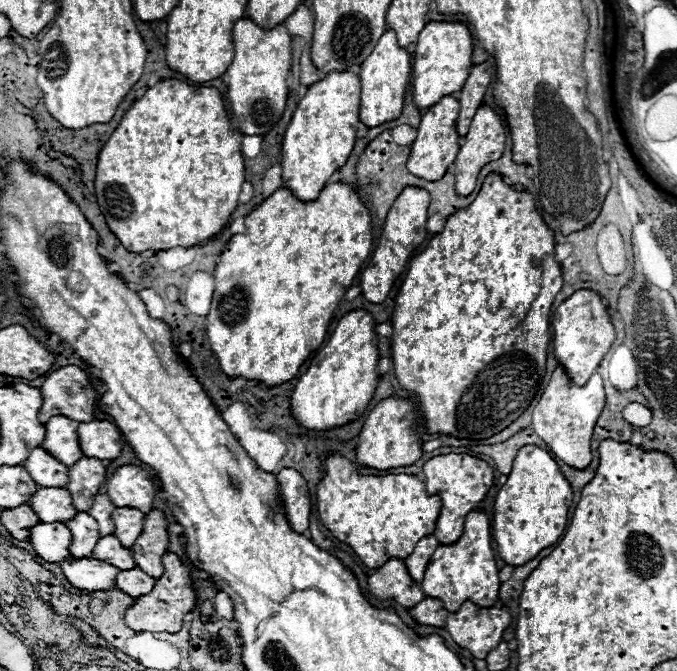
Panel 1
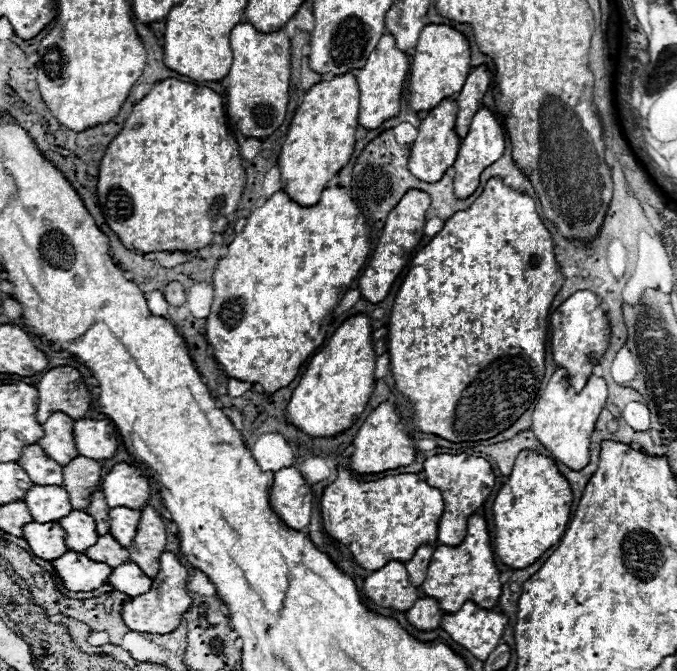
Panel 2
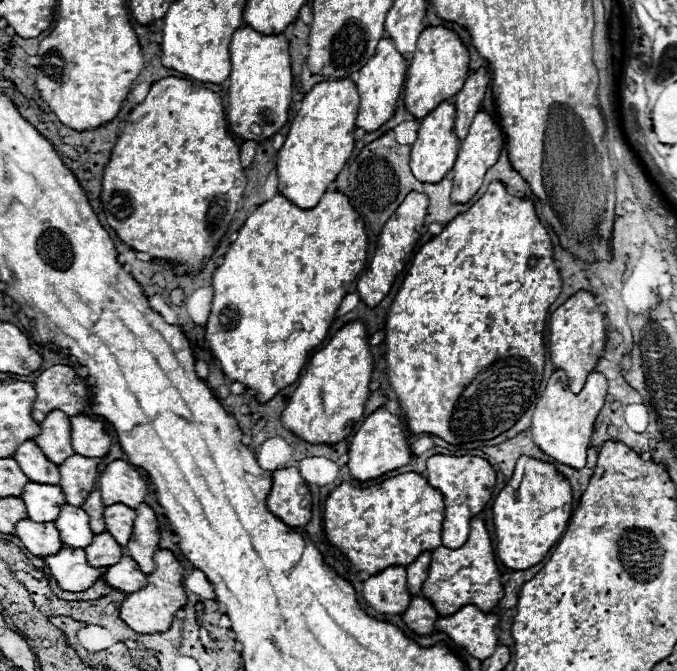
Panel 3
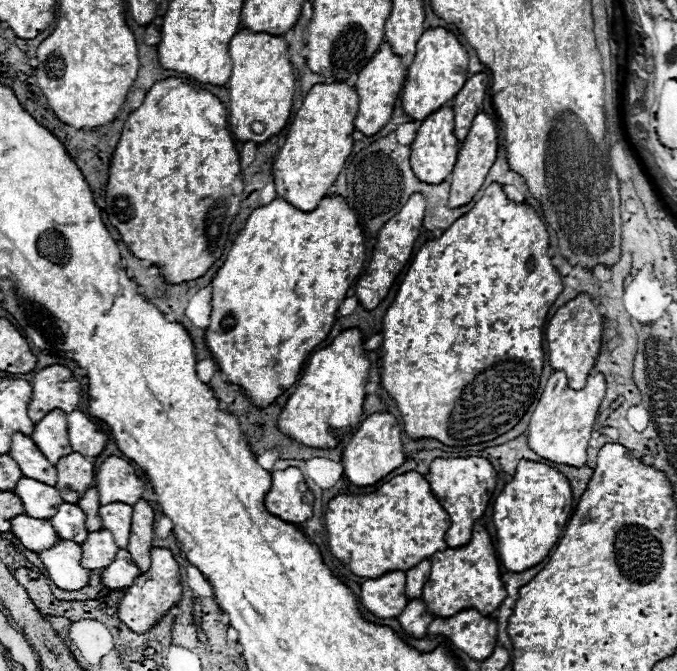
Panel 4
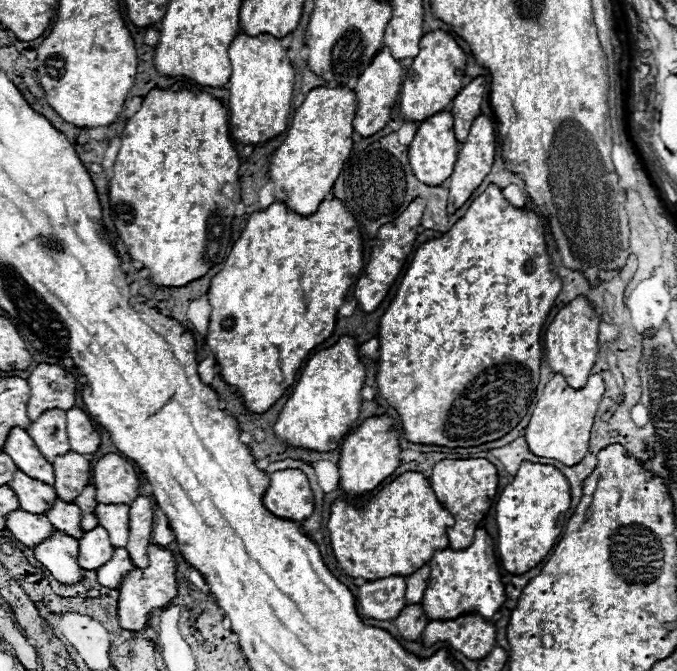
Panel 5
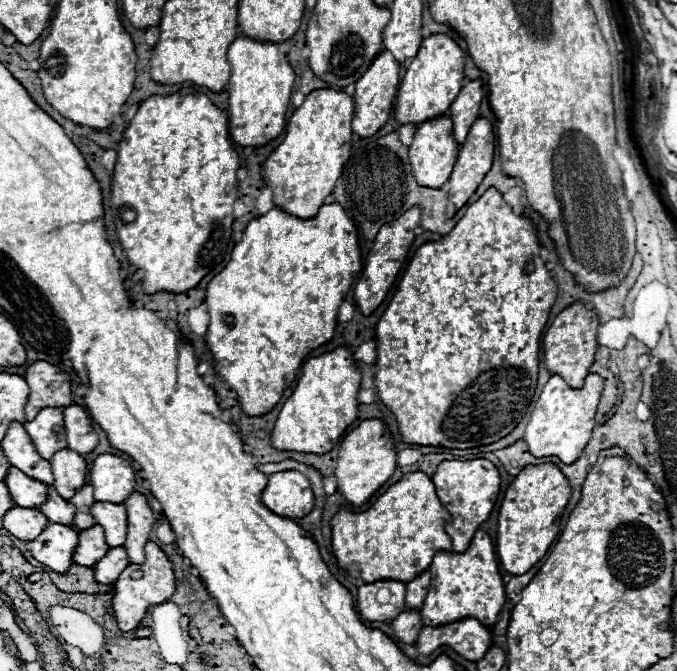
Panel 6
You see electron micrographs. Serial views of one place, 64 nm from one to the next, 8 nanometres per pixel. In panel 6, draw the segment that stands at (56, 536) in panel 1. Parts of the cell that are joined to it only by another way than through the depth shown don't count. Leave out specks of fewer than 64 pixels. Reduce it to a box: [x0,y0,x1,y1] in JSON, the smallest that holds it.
[2,506,48,542]

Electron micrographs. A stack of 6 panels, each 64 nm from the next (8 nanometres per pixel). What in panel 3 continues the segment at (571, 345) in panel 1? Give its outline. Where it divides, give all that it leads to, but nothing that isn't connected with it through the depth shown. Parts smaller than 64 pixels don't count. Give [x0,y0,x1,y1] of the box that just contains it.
[548,292,606,392]

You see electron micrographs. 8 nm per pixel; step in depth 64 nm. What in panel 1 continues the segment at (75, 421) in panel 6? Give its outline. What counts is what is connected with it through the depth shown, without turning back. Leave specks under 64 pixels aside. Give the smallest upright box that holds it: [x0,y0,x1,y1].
[78,420,122,460]

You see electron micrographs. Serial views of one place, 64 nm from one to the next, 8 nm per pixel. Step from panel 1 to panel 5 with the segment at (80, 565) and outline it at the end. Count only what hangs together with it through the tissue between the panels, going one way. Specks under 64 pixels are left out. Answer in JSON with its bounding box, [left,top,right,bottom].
[34,530,80,584]

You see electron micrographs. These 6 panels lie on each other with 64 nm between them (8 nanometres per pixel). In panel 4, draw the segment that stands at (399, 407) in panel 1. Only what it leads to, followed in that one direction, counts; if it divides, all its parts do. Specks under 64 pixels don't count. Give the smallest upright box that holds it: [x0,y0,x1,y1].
[342,414,406,488]

